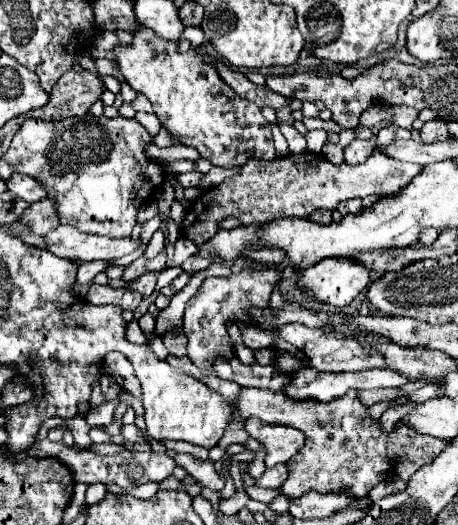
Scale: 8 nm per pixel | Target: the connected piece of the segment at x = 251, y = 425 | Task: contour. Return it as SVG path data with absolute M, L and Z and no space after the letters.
M247 420L245 430L251 438L265 446L265 466L271 468L281 462L289 462L295 452L303 446L303 434L287 426L267 426L259 420Z

